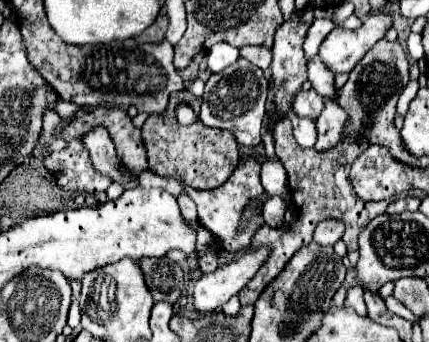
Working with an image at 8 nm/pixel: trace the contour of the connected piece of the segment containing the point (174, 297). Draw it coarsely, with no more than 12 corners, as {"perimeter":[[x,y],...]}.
{"perimeter":[[168,257],[140,259],[154,301],[174,305],[184,275]]}

